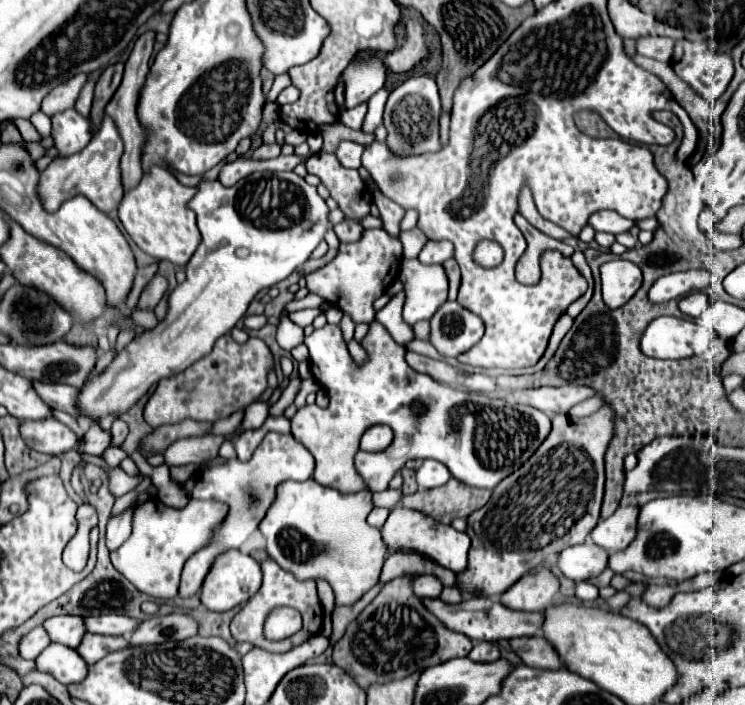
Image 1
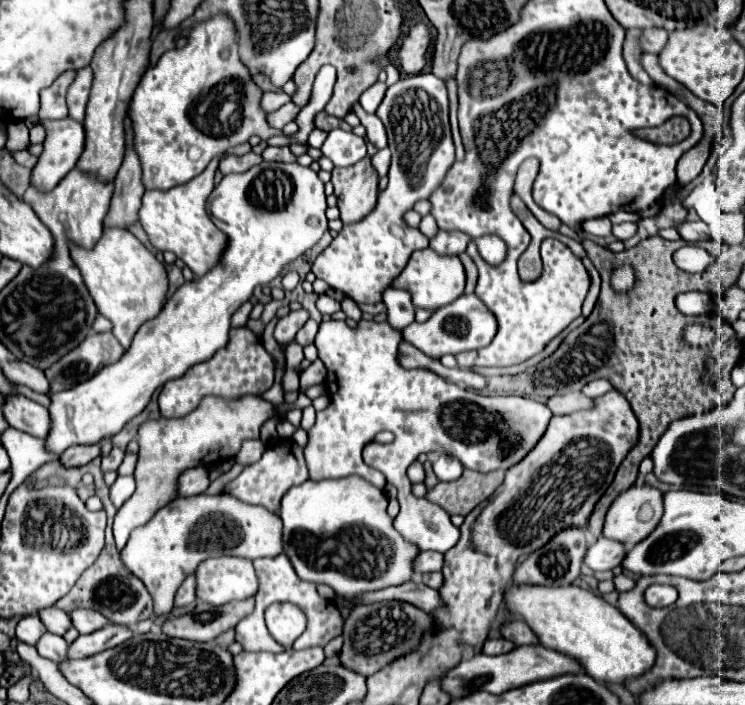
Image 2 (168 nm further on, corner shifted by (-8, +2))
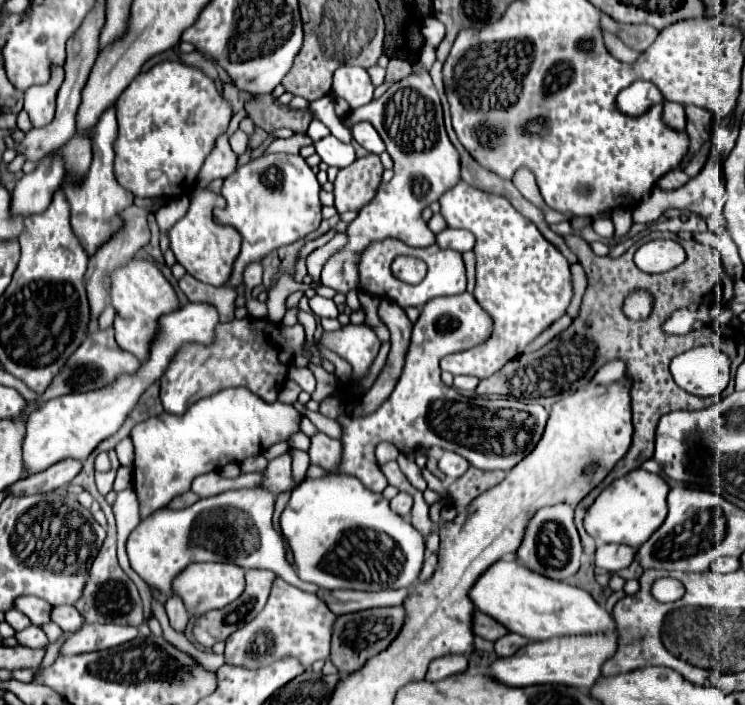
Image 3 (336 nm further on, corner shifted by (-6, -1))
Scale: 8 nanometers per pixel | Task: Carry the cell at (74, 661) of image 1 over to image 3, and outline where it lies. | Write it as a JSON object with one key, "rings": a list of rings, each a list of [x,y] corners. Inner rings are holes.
{"rings":[[[30,625],[28,629],[16,633],[16,639],[18,639],[20,645],[26,645],[30,649],[46,649],[50,645],[46,633],[40,627],[34,627],[34,625]]]}

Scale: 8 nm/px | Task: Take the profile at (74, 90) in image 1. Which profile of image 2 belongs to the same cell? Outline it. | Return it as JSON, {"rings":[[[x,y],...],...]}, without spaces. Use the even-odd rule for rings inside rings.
{"rings":[[[62,72],[58,76],[58,80],[44,88],[44,92],[40,92],[40,110],[38,110],[38,118],[44,120],[60,120],[68,116],[68,108],[66,108],[66,90],[74,80],[74,72]]]}

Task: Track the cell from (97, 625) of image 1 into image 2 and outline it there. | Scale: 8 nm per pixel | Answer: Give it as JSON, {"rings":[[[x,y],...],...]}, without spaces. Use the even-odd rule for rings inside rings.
{"rings":[[[74,610],[70,612],[70,620],[80,634],[90,634],[108,624],[108,620],[104,620],[104,616],[96,610]]]}

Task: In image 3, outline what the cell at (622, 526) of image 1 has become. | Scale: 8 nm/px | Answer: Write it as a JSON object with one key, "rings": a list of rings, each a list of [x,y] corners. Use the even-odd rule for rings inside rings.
{"rings":[[[634,469],[622,479],[616,479],[598,495],[586,513],[584,527],[598,543],[622,543],[638,549],[666,519],[668,491],[670,487],[660,475],[648,473],[644,469]]]}

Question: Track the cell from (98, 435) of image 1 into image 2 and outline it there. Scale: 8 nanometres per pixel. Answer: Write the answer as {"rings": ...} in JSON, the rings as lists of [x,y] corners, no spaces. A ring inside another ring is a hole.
{"rings":[[[72,446],[66,452],[62,452],[60,456],[60,464],[64,468],[78,468],[88,464],[90,460],[94,460],[96,456],[100,456],[100,446]]]}

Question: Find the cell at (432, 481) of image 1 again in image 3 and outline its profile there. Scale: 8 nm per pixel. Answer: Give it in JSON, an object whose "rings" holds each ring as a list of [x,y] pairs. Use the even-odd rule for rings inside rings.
{"rings":[[[444,451],[444,455],[440,457],[438,461],[438,467],[440,471],[448,477],[448,479],[458,479],[460,475],[466,473],[466,469],[470,467],[468,461],[464,457],[460,457],[458,453],[452,453],[452,451]]]}

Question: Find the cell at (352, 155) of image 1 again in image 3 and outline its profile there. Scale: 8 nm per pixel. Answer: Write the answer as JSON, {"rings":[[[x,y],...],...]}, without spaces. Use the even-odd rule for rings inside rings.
{"rings":[[[334,135],[320,139],[318,143],[314,143],[314,147],[316,147],[316,153],[320,155],[320,159],[330,167],[342,169],[356,161],[356,151],[354,151],[352,143],[342,143]]]}

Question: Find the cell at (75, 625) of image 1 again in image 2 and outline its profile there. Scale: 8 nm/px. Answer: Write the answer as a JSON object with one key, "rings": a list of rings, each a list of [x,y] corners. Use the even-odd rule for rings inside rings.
{"rings":[[[50,606],[50,608],[42,608],[38,612],[42,624],[46,626],[46,630],[50,630],[52,634],[64,634],[68,628],[70,628],[70,620],[68,620],[68,614],[56,606]]]}

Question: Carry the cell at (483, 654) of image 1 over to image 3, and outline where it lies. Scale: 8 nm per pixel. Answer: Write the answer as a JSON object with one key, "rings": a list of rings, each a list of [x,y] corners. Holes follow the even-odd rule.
{"rings":[[[508,633],[504,635],[502,639],[498,639],[494,643],[494,651],[498,657],[510,657],[514,655],[522,645],[526,645],[526,639],[522,635],[516,635],[516,633]]]}

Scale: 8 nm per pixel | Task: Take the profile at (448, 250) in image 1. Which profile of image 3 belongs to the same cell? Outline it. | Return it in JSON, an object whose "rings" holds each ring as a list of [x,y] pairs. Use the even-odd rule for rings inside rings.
{"rings":[[[446,227],[442,233],[436,235],[436,245],[442,249],[454,249],[454,251],[472,251],[474,247],[474,235],[466,229],[450,229]]]}

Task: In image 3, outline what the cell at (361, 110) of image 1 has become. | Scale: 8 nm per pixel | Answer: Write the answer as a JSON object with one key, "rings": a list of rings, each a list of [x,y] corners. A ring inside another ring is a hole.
{"rings":[[[338,67],[334,72],[332,93],[344,97],[352,109],[358,109],[374,99],[374,83],[364,67]]]}

